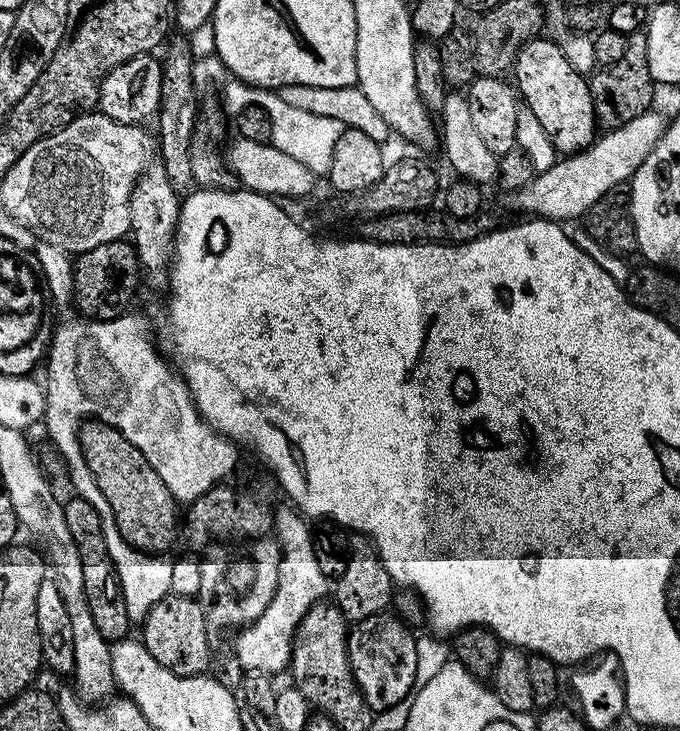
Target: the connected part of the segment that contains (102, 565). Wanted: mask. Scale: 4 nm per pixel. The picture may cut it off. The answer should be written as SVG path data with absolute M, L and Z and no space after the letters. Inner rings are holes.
M72 498L64 504L66 525L69 526L70 532L74 538L74 545L78 548L78 555L82 562L82 582L84 583L83 599L88 606L90 617L93 618L98 633L109 642L119 642L129 639L130 632L128 627L131 626L132 620L128 617L129 601L124 599L120 589L120 579L116 577L116 568L110 558L110 550L106 550L106 538L102 534L102 522L98 519L98 510L94 510L92 504L85 504L79 499Z

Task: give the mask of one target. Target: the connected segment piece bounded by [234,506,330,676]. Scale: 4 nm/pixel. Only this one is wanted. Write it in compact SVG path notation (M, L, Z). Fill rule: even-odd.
M277 507L274 512L274 539L282 553L278 566L278 586L270 606L251 625L245 625L234 644L236 658L243 671L275 676L290 665L294 636L299 624L315 604L323 601L330 592L330 577L322 574L318 558L314 558L312 528L309 521L295 507Z

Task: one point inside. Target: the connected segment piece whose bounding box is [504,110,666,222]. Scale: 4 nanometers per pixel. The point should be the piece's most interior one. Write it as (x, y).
(565, 192)

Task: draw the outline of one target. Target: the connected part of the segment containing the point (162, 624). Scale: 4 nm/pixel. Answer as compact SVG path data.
M166 594L147 610L142 635L146 650L150 650L150 654L176 676L205 675L212 660L212 644L208 641L210 625L206 609L199 599Z

